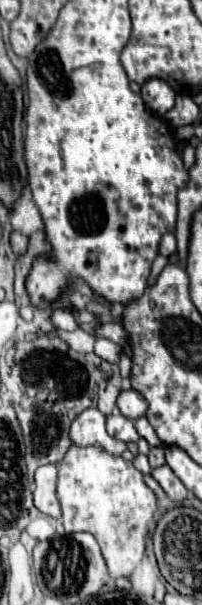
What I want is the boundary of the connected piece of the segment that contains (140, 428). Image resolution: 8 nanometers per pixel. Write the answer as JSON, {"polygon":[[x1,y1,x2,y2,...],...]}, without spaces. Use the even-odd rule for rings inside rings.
{"polygon":[[141,417,141,419,137,419,135,421,135,429,137,429,137,433,151,445,151,447,161,447,163,443,161,443,161,439,157,437,157,433,155,433,155,429,149,425,149,421,147,421,147,417]]}

